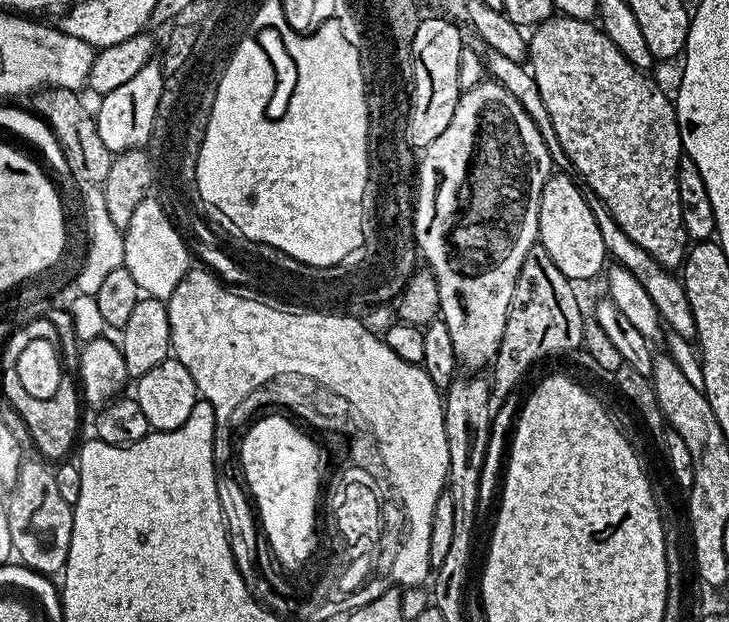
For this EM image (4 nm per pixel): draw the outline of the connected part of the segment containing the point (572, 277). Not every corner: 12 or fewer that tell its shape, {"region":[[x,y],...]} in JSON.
{"region":[[571,175],[548,177],[538,242],[573,282],[605,271],[598,222]]}

